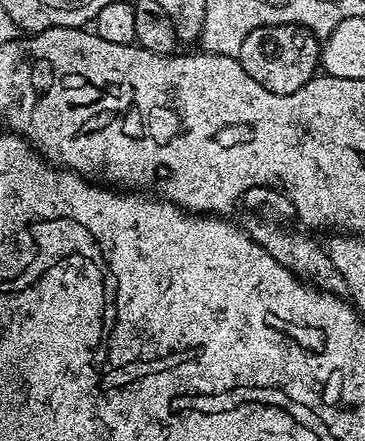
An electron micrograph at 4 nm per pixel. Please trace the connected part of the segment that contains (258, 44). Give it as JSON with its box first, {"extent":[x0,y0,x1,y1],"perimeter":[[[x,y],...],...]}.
{"extent":[239,26,322,96],"perimeter":[[[262,26],[250,34],[246,34],[246,42],[242,42],[239,54],[240,65],[258,86],[270,90],[274,94],[289,96],[300,92],[306,82],[317,75],[320,68],[320,50],[322,44],[312,32],[298,26]]]}

